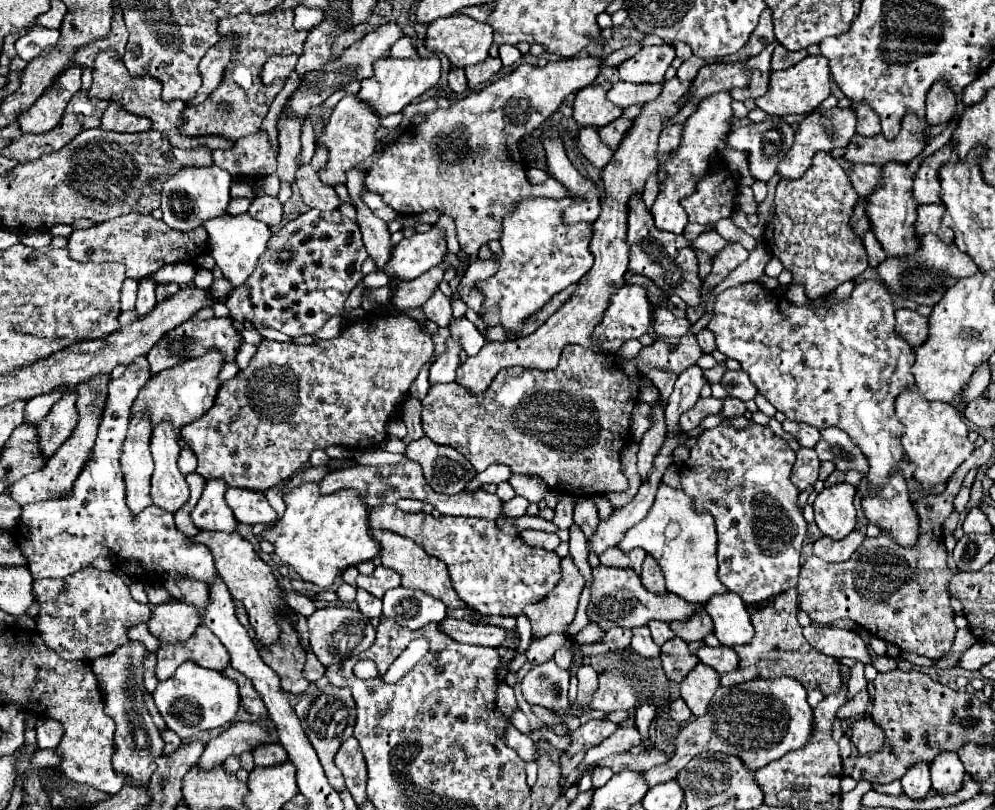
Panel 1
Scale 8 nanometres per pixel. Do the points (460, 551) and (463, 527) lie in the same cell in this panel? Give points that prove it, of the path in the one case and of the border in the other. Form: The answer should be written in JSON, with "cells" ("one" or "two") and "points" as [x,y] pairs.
{"cells":"one","points":[[459,539]]}

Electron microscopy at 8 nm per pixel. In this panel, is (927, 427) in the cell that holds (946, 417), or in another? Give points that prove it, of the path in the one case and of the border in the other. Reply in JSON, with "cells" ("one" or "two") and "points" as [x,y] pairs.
{"cells":"one","points":[[936,425]]}

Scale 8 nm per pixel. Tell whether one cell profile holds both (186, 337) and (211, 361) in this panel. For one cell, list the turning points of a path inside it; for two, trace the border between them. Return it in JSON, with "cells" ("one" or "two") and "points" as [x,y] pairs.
{"cells":"two","points":[[151,375],[157,375],[157,373],[172,368],[172,366],[192,358],[199,358],[204,356],[206,352],[211,351],[220,352],[223,363]]}

